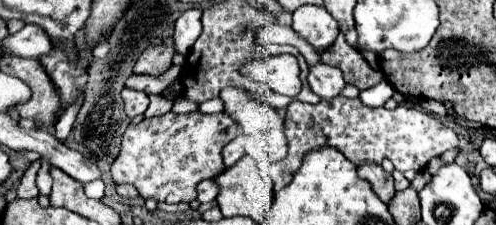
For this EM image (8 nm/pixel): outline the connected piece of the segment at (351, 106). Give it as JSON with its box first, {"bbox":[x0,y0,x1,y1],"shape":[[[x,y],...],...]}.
{"bbox":[269,97,457,187],"shape":[[[335,97],[329,101],[321,99],[317,105],[293,101],[287,107],[287,115],[291,115],[291,132],[284,131],[288,140],[287,157],[269,163],[269,179],[275,187],[289,185],[303,157],[325,145],[341,151],[357,167],[371,161],[381,165],[383,159],[389,159],[397,171],[423,171],[433,157],[457,147],[457,133],[447,123],[407,105],[397,105],[389,111],[385,107],[367,107],[361,99]]]}

